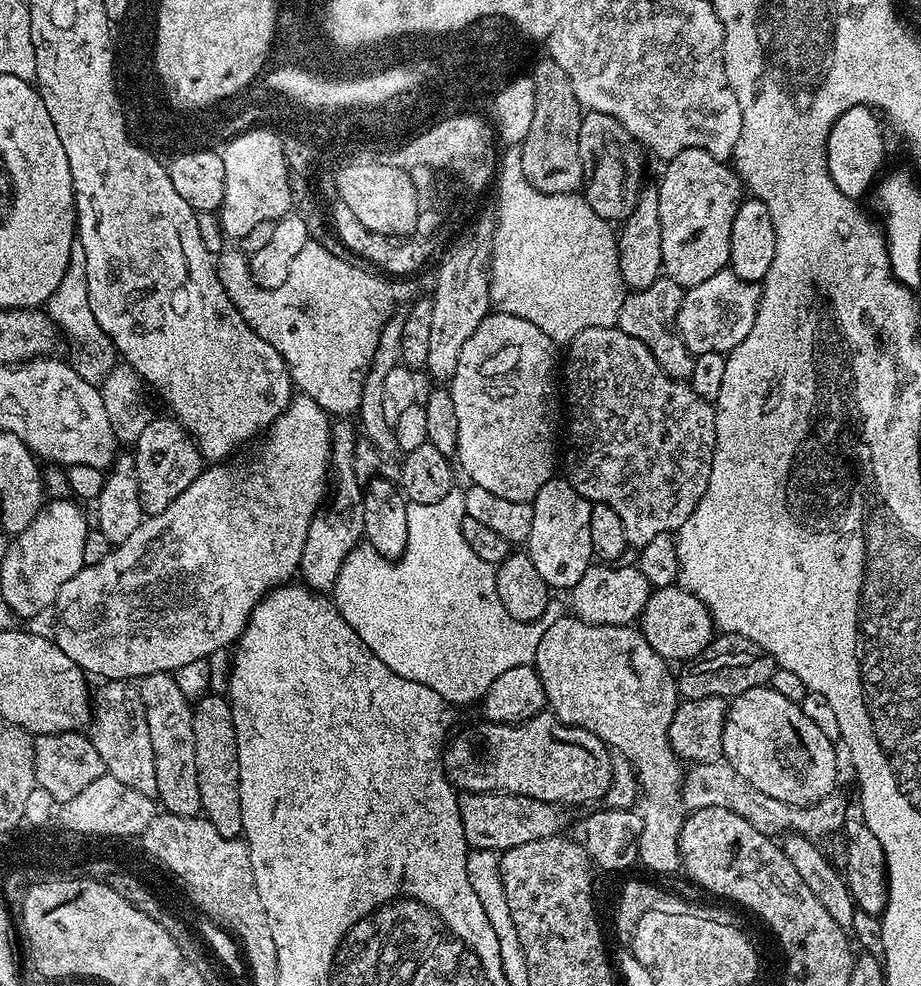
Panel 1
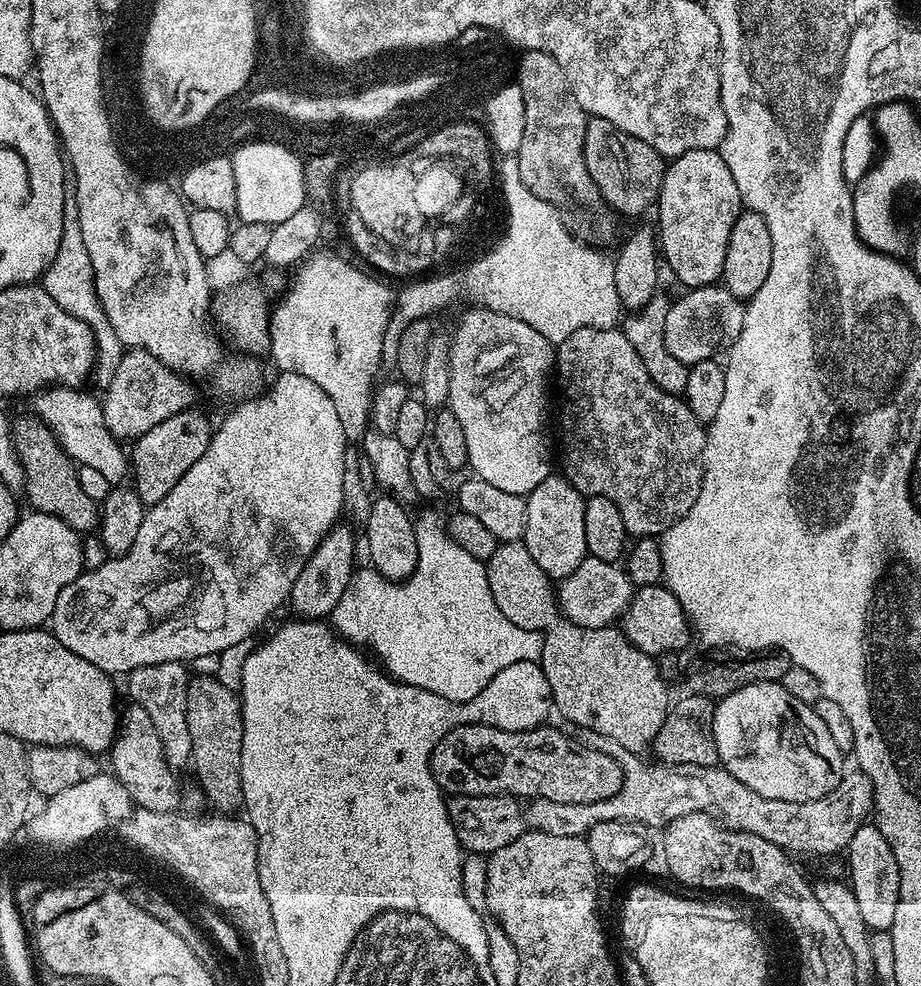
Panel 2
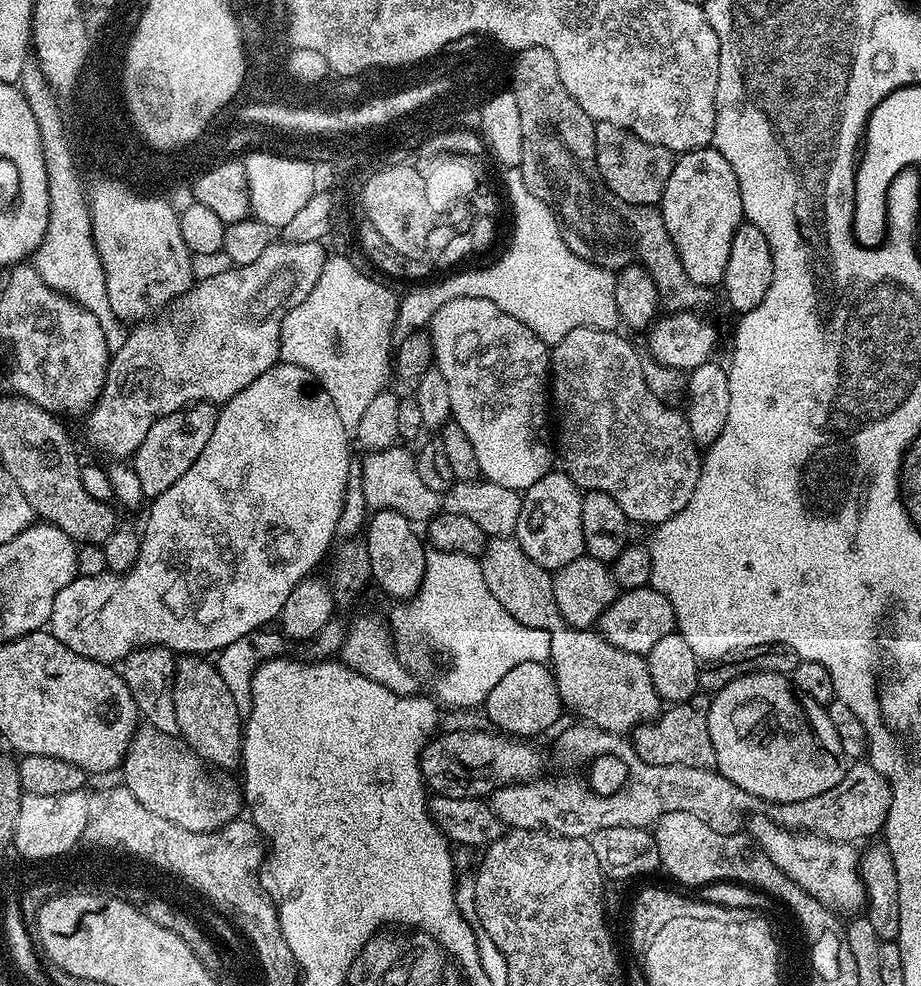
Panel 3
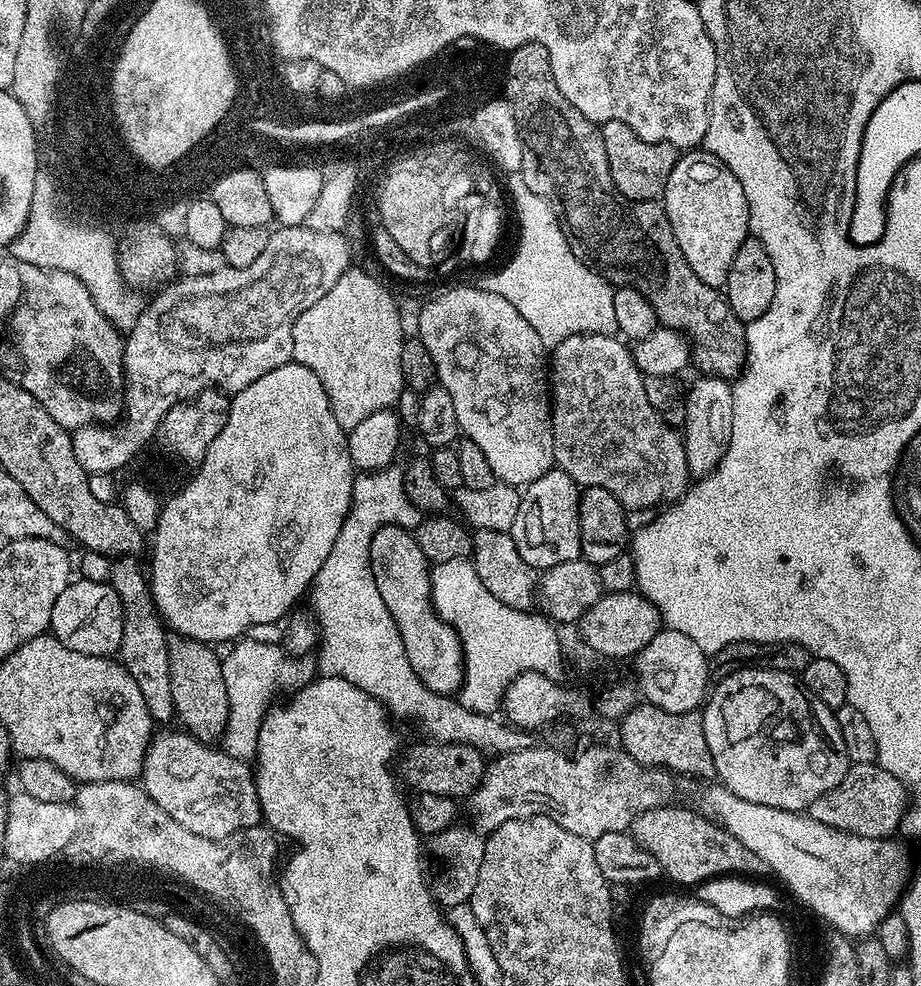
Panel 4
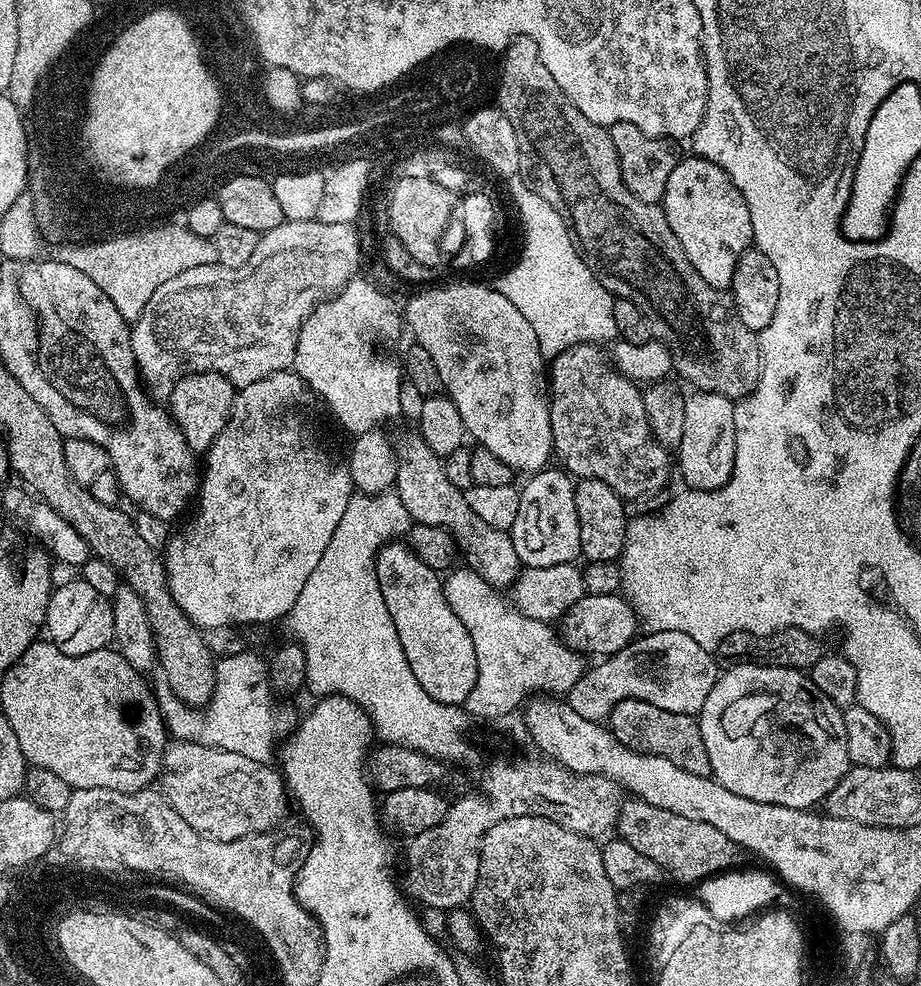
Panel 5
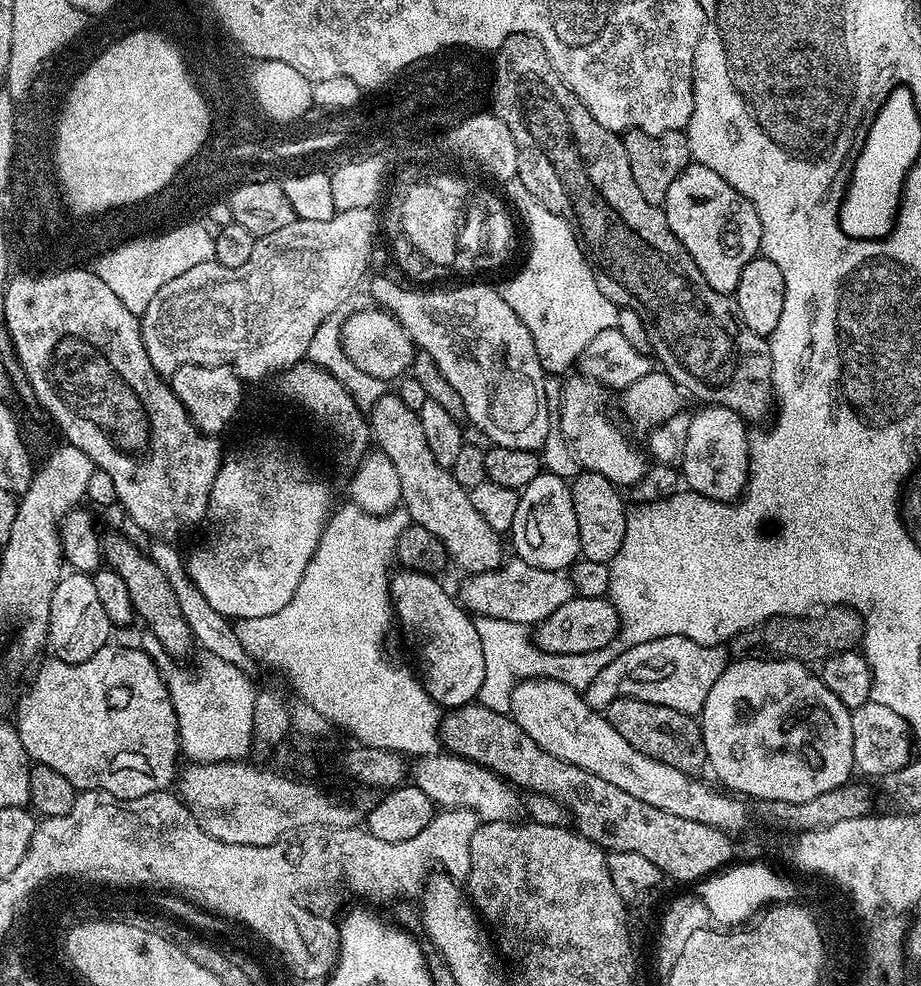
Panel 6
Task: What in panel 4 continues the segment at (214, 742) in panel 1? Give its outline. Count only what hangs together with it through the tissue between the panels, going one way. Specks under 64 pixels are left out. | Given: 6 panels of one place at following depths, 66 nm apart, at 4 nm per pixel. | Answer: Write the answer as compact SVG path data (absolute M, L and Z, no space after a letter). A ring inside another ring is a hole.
M173 635L168 641L170 660L170 698L175 719L181 720L183 731L201 742L216 742L224 735L228 720L228 702L225 679L222 676L221 653L211 644L203 644L183 636Z

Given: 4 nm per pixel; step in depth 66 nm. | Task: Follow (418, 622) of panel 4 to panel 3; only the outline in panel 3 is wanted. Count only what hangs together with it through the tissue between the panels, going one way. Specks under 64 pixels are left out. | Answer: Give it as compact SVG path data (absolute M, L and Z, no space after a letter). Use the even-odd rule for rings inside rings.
M380 508L371 513L372 517L368 520L368 533L362 537L362 543L368 550L368 567L371 579L376 580L376 584L388 596L393 596L393 601L407 602L415 596L417 590L422 586L422 578L426 570L426 551L425 541L415 532L413 521L407 520L400 512L395 512L392 508Z

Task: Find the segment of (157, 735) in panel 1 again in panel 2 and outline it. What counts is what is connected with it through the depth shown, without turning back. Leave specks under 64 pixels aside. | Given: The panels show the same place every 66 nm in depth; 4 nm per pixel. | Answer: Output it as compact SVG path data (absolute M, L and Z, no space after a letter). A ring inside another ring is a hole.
M158 662L152 666L138 666L127 673L128 700L146 710L162 744L162 754L169 768L188 768L192 758L190 726L186 726L186 690L190 672L181 662Z

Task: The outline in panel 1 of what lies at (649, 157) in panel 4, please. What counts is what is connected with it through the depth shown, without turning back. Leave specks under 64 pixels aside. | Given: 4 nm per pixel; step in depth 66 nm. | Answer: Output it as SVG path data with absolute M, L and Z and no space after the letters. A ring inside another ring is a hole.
M585 111L578 130L578 158L584 183L582 195L598 218L623 222L638 202L644 180L644 156L641 145L610 114Z

